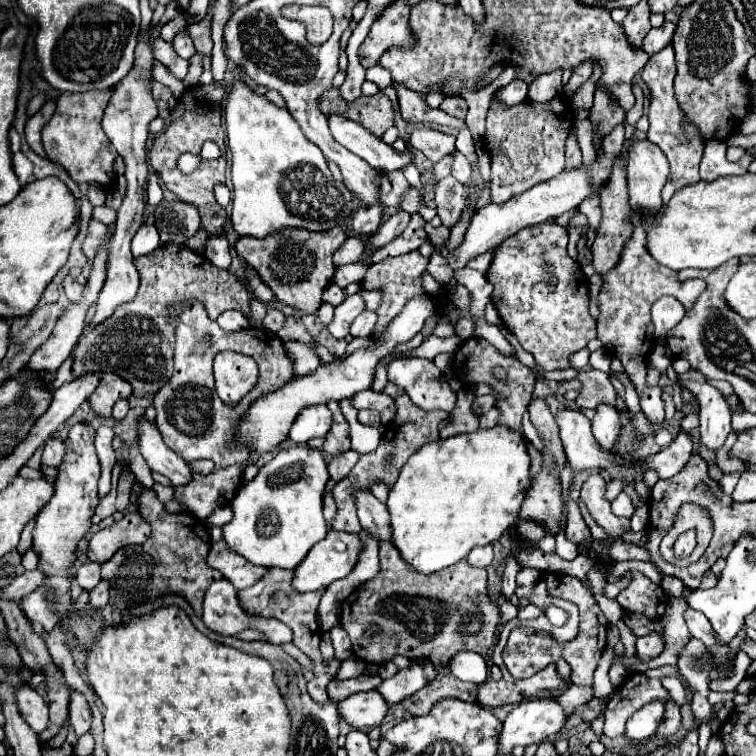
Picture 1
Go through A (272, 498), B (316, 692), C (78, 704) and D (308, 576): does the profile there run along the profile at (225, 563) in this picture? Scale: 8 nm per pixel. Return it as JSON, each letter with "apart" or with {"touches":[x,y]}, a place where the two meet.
{"A":{"touches":[242,555]},"B":{"touches":[255,582]},"C":"apart","D":"apart"}

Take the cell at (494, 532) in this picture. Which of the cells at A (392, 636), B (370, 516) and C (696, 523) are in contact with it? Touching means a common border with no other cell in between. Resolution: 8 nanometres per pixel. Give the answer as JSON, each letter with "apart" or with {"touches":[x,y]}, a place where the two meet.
{"A":{"touches":[412,566]},"B":{"touches":[389,521]},"C":"apart"}

